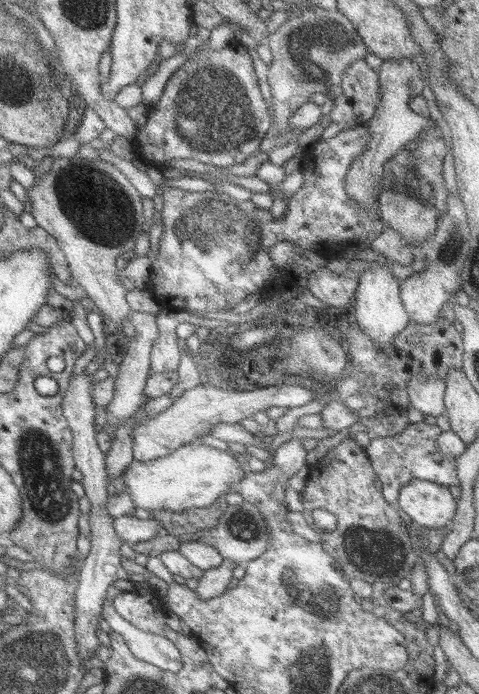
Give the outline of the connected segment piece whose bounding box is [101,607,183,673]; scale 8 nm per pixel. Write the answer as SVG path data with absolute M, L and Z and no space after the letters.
M107 607L101 612L101 616L109 625L113 633L117 633L130 649L131 655L137 660L147 662L151 666L157 666L167 672L177 672L181 669L182 661L175 644L165 636L141 632L119 616L112 608Z

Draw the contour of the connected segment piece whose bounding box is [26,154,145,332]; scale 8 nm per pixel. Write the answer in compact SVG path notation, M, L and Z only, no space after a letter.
M77 154L71 158L53 159L49 171L36 178L34 185L26 190L26 196L30 201L30 215L36 226L52 236L61 250L71 282L83 288L94 308L100 310L103 316L107 316L106 320L112 322L111 327L120 332L122 321L129 318L132 311L125 300L126 290L121 285L115 259L125 252L133 251L137 235L143 232L143 197L113 165L97 159L85 160Z

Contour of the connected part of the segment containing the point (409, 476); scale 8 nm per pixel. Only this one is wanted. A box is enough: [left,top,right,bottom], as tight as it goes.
[364,420,458,506]

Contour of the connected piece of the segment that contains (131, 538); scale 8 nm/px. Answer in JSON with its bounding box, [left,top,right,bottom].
[111,515,163,544]

